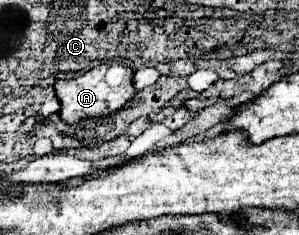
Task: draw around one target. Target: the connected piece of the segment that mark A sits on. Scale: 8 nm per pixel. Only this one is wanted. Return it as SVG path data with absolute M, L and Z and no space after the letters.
M108 61L108 63L102 63L94 69L90 69L88 73L82 73L76 79L56 81L54 89L62 103L60 119L68 125L78 125L86 119L100 119L100 117L120 111L136 95L136 89L132 85L132 75L134 75L134 71L128 65L124 65L122 61Z

